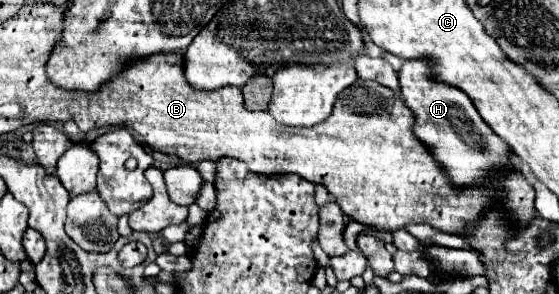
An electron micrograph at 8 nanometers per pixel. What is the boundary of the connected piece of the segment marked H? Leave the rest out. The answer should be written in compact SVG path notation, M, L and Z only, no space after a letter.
M404 60L398 78L402 98L416 114L416 138L420 138L432 148L436 160L448 170L450 182L454 186L468 186L468 182L480 182L488 176L492 164L512 166L508 158L508 144L500 142L500 138L496 138L496 134L492 134L492 130L484 126L484 120L480 118L480 114L476 114L476 108L472 106L468 94L434 78L430 60Z

